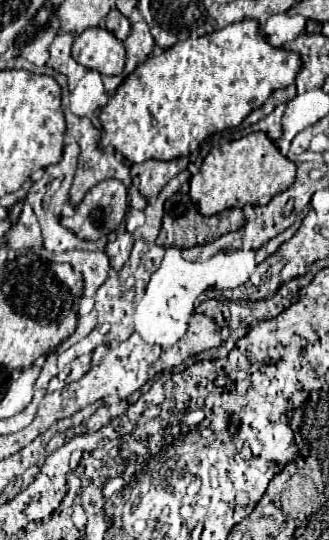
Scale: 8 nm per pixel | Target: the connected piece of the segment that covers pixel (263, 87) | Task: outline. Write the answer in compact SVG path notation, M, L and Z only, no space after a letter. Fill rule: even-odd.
M244 19L202 37L178 41L170 49L164 49L160 55L152 55L150 59L146 59L146 63L138 65L110 97L106 107L102 107L102 147L112 147L114 151L122 153L130 163L142 163L146 159L170 161L186 157L206 137L228 127L238 127L242 119L254 109L262 107L276 89L288 87L298 75L300 67L300 53L284 51L270 45L260 29L258 19Z

